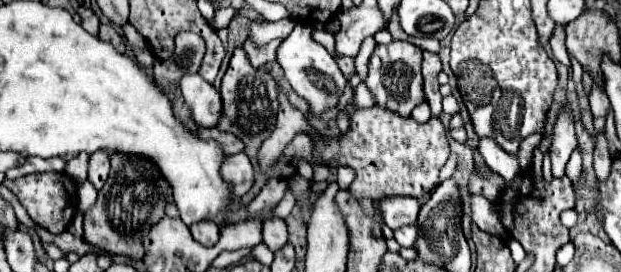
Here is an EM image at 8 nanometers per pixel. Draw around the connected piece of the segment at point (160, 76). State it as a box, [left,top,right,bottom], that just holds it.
[153,31,205,131]

